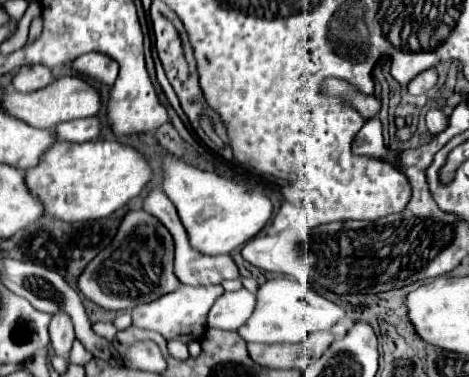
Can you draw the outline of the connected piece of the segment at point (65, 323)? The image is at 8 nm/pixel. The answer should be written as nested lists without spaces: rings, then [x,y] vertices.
[[[56,312],[52,314],[50,320],[50,346],[58,356],[68,358],[70,348],[74,342],[74,326],[70,316],[66,316],[64,312]]]

